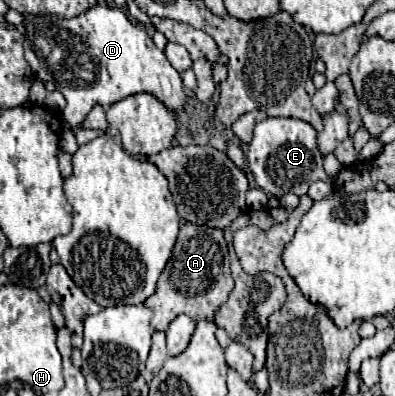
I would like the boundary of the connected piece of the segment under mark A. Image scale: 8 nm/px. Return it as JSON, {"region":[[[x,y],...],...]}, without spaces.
{"region":[[[182,222],[178,242],[164,272],[158,278],[156,292],[144,302],[154,312],[152,328],[164,332],[168,324],[180,314],[186,314],[196,322],[202,318],[212,318],[216,308],[228,298],[232,284],[234,280],[230,276],[224,232],[218,228],[200,228],[196,224]]]}

